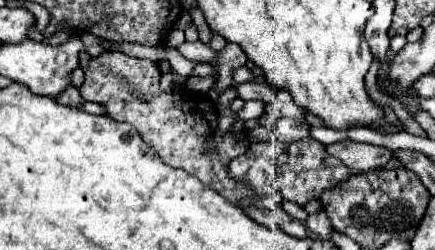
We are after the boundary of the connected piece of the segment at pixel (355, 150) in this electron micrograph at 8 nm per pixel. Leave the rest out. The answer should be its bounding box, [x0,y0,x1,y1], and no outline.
[325,140,393,174]

